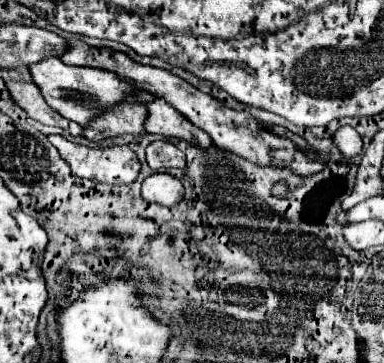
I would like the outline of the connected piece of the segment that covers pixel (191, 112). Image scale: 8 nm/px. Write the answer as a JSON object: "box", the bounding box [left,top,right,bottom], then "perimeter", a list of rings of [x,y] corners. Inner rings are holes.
{"box":[61,41,323,177],"perimeter":[[[67,41],[69,43],[69,53],[61,55],[63,63],[69,65],[81,65],[81,67],[97,67],[97,69],[105,69],[105,71],[113,71],[129,81],[137,81],[137,87],[145,87],[147,91],[153,91],[153,95],[157,95],[159,99],[165,99],[171,107],[175,107],[181,115],[185,115],[189,121],[193,121],[197,127],[201,127],[219,149],[225,149],[237,157],[243,157],[247,161],[251,161],[253,165],[273,165],[273,167],[281,167],[281,169],[289,169],[299,177],[309,177],[317,171],[321,171],[323,167],[323,159],[317,155],[315,161],[307,159],[307,155],[303,151],[299,151],[291,141],[281,139],[277,135],[271,135],[263,129],[263,125],[253,119],[247,113],[239,113],[235,109],[225,107],[221,101],[217,101],[215,97],[201,93],[199,89],[195,89],[191,83],[183,81],[181,77],[165,71],[165,69],[157,69],[151,65],[141,65],[131,61],[125,53],[121,51],[111,51],[107,47],[89,47],[83,41]]]}

